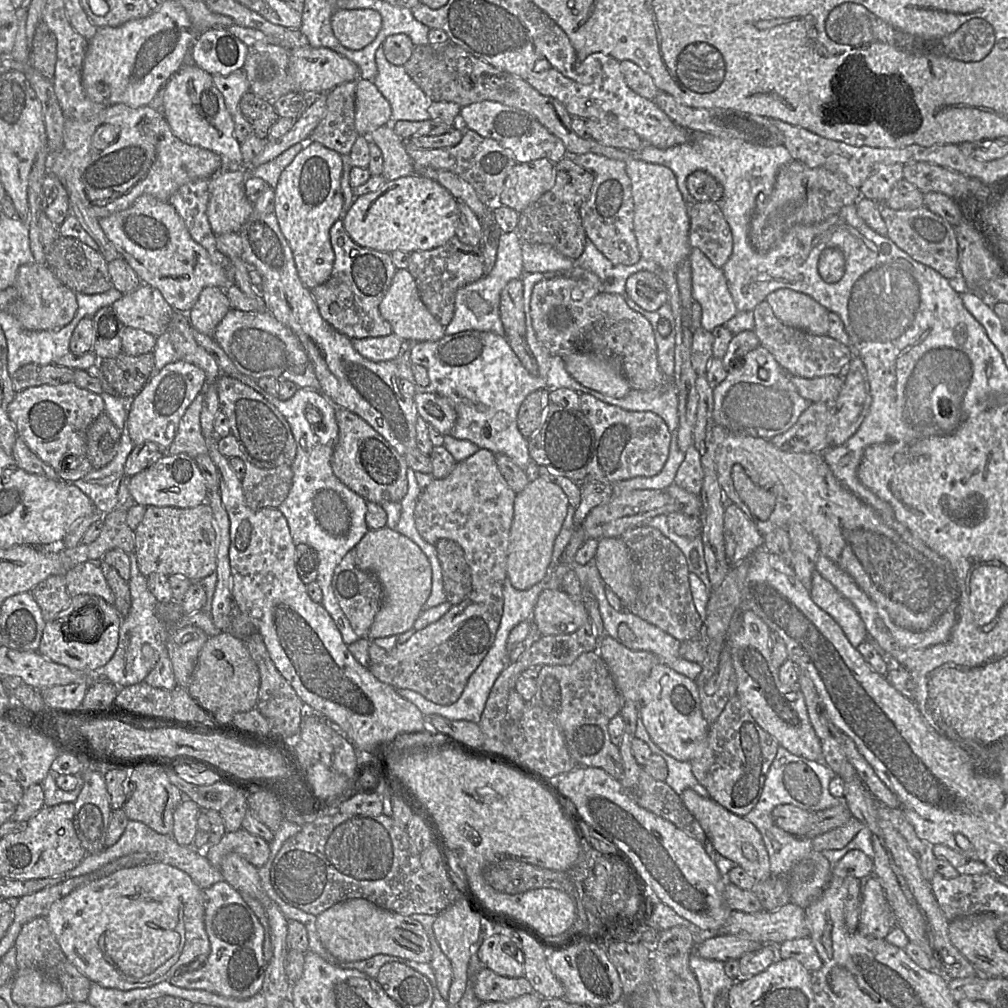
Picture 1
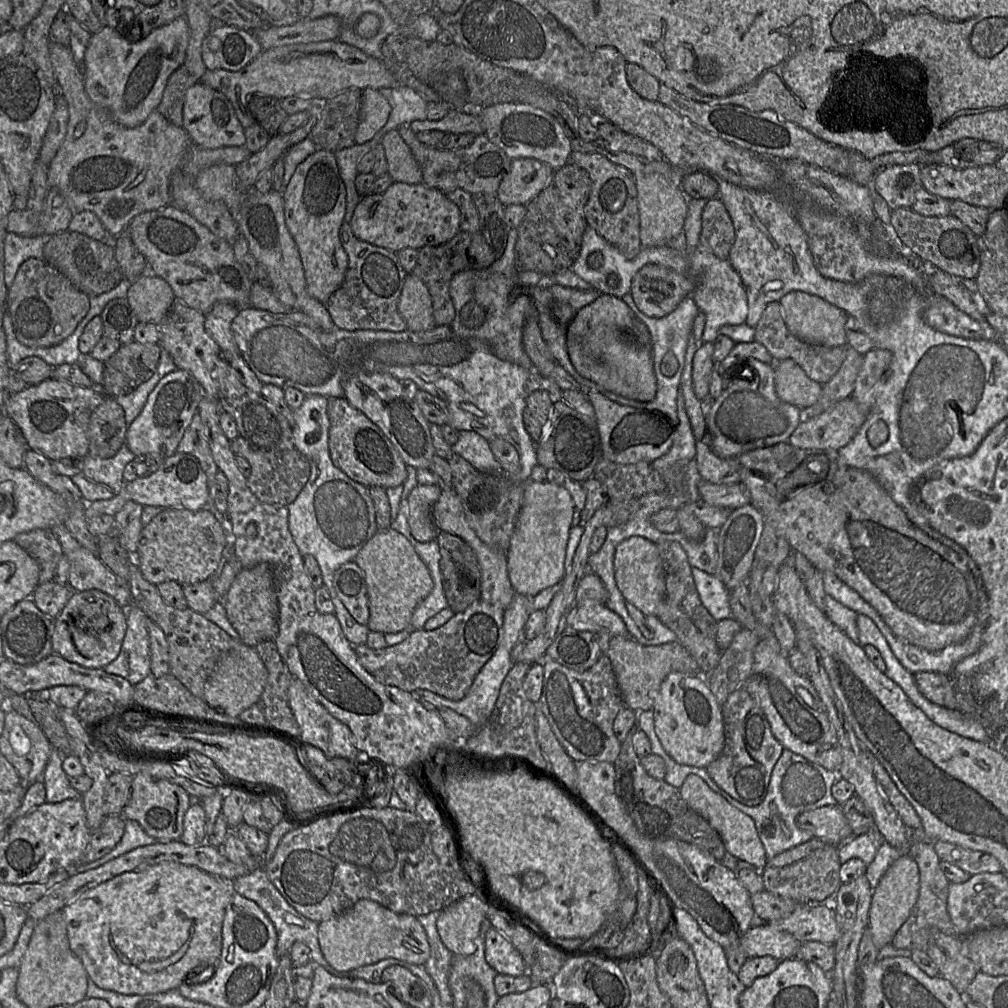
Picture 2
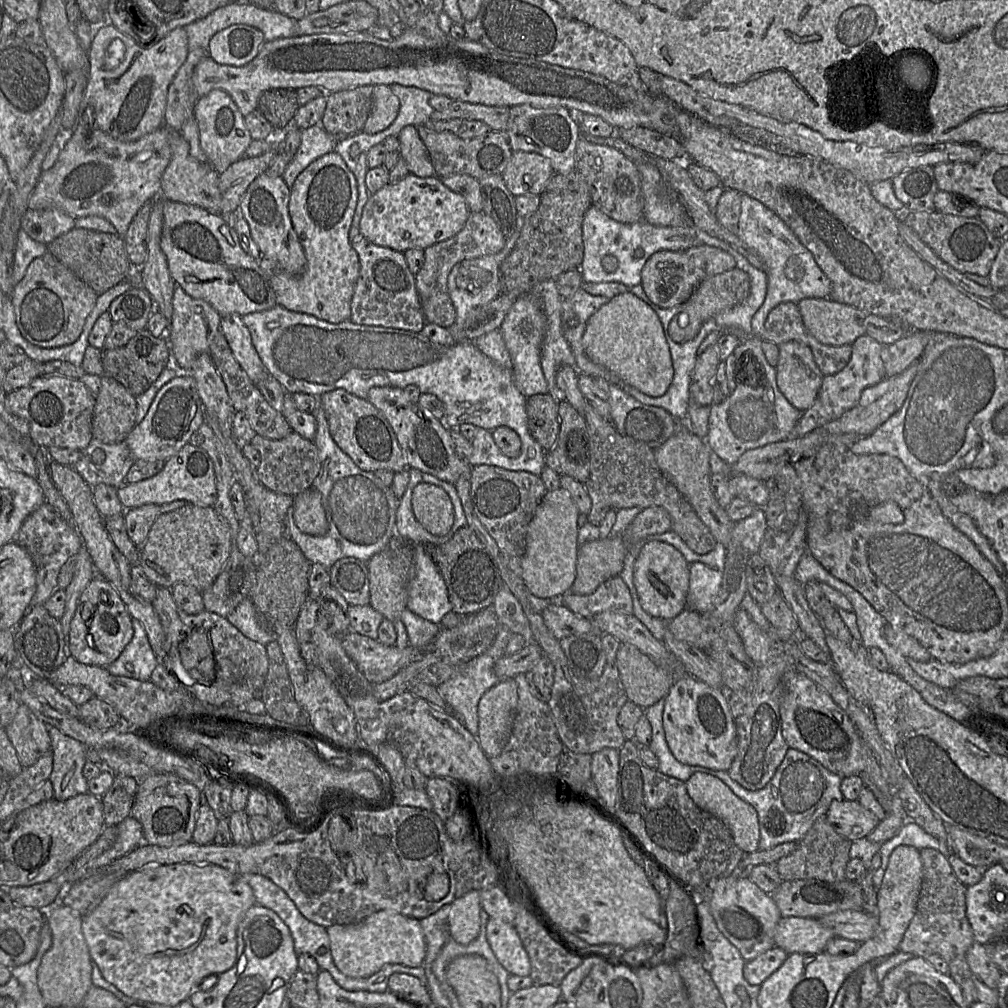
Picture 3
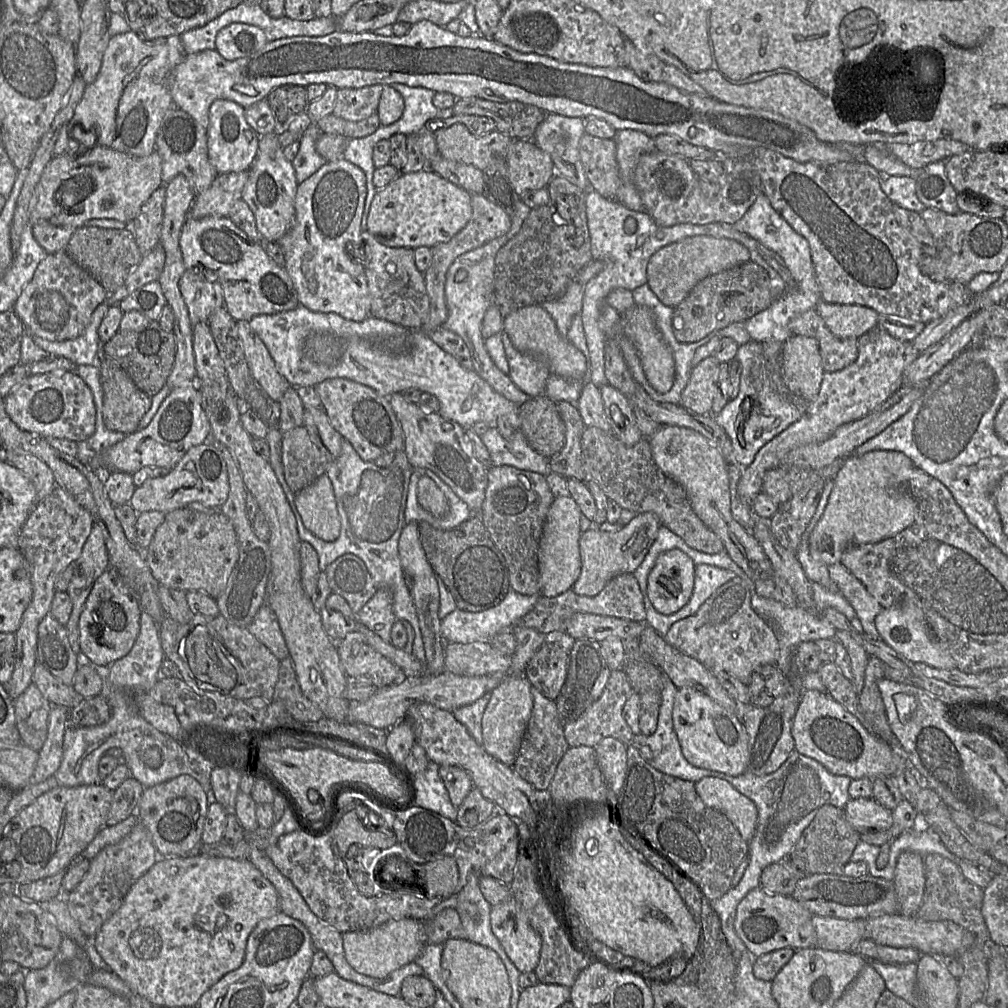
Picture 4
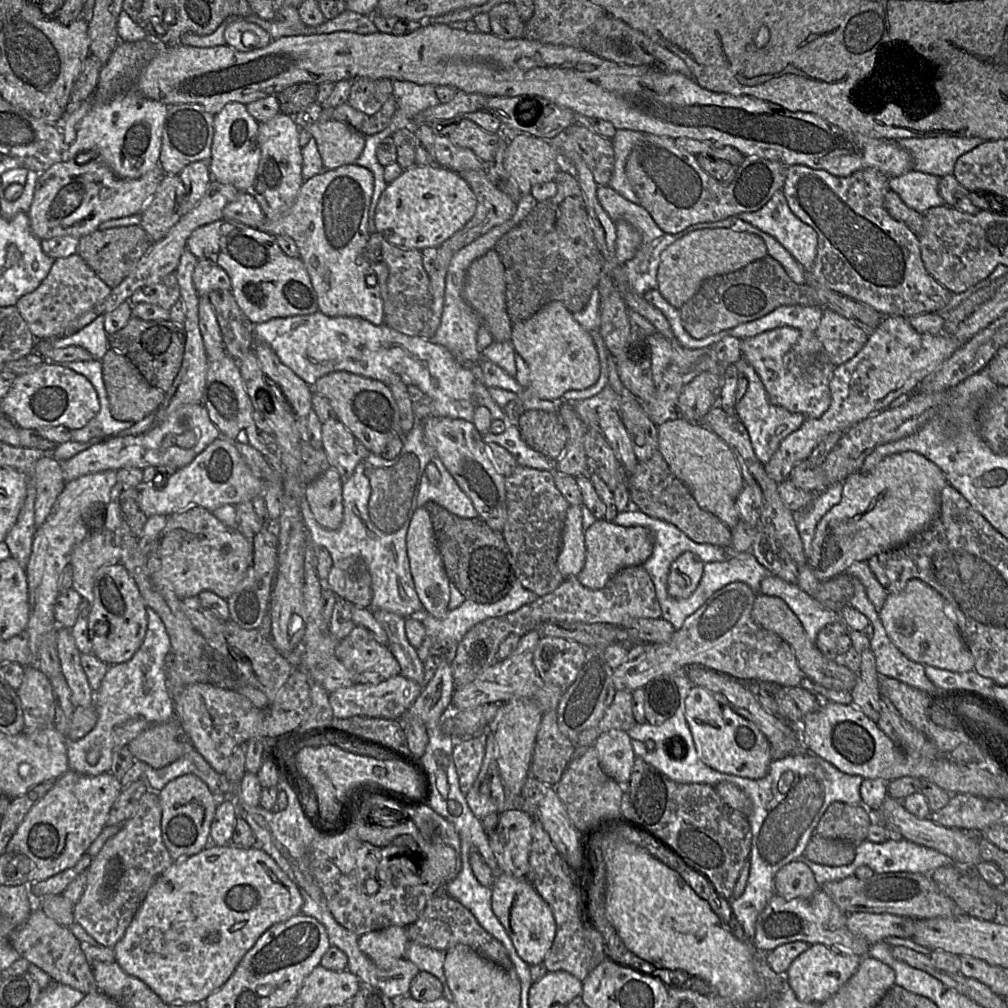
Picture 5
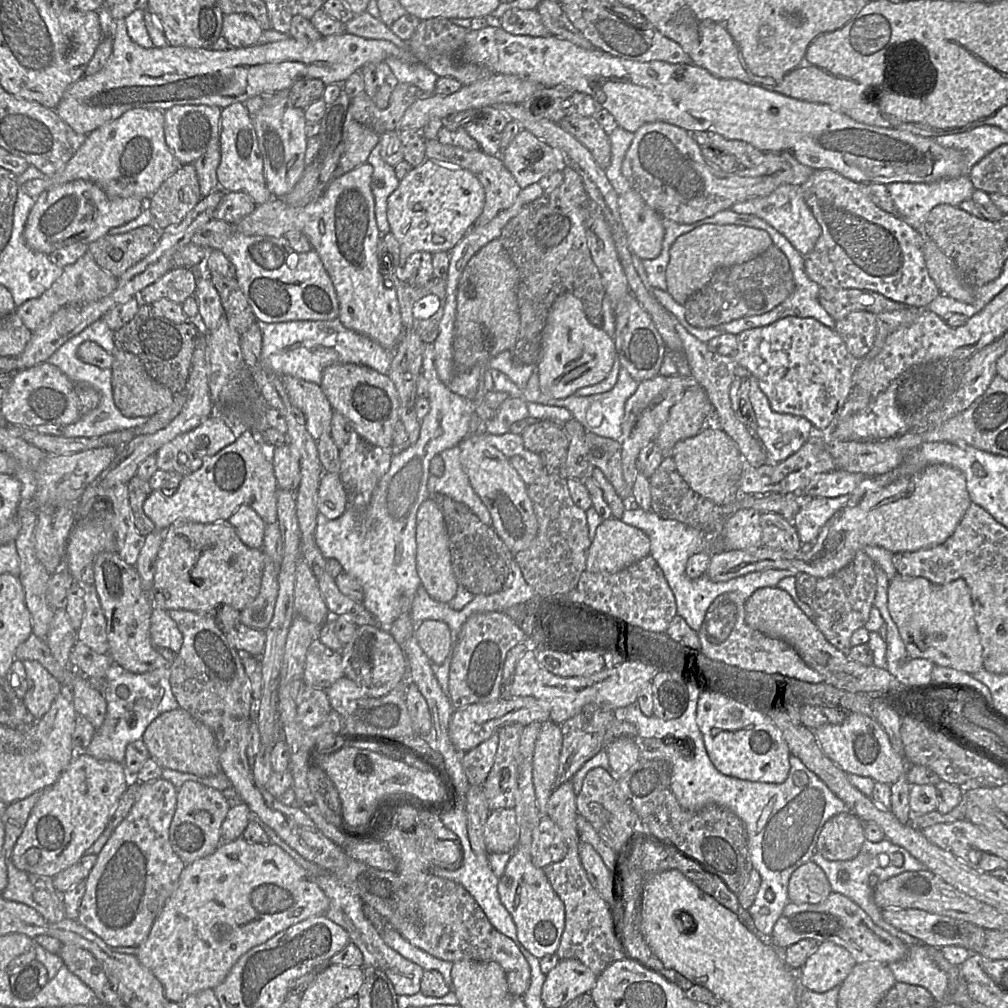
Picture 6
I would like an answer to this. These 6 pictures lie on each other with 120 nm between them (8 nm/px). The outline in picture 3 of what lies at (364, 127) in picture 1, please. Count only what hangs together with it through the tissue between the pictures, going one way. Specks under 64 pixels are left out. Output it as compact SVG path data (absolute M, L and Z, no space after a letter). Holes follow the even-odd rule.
M388 85L374 86L373 108L365 122L363 132L375 134L387 129L397 118L400 109L399 98Z

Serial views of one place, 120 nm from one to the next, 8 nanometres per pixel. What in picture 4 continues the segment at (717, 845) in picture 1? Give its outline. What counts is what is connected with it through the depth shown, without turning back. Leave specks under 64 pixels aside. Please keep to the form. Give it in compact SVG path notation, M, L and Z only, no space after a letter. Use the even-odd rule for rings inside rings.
M704 777L695 783L703 803L723 813L748 843L755 834L758 812L756 805L726 780Z

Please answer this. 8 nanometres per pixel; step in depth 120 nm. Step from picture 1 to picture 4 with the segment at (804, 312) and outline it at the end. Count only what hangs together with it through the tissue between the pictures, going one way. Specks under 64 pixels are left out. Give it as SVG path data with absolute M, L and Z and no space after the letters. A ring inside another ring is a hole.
M820 301L815 311L839 338L859 338L878 325L879 314L866 306Z

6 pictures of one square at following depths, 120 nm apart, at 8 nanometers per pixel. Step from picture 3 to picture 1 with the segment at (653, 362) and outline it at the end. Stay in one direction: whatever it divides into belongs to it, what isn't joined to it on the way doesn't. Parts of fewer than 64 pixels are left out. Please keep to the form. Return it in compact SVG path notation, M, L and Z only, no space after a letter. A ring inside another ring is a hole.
M575 351L564 359L567 372L580 384L614 398L623 398L632 390L622 370L609 360L591 352Z

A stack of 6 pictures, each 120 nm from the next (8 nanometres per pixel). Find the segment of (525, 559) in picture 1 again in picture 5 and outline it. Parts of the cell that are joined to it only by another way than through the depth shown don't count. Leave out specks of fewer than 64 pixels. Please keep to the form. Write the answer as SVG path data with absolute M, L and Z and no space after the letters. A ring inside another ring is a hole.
M570 505L562 531L557 567L565 579L579 575L586 562L585 533L581 506Z

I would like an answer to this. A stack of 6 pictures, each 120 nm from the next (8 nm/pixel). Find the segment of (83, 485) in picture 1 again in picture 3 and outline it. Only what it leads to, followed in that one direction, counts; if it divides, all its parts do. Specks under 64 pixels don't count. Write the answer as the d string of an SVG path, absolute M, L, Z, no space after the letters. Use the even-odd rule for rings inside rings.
M93 437L81 453L81 458L73 467L91 488L99 484L121 488L127 483L128 471L136 461L126 441L118 444L104 444ZM97 449L105 453L105 461L102 464L95 464L93 461L93 453Z

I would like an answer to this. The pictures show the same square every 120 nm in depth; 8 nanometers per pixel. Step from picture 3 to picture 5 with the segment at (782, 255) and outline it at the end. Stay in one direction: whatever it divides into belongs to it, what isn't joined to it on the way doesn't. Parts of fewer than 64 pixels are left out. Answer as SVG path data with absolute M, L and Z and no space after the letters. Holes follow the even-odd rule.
M782 191L776 192L759 210L742 213L737 215L737 217L775 238L806 272L810 272L816 258L818 244L817 234L812 227L802 222L791 211ZM784 305L735 331L729 330L729 335L745 339L784 326L814 332L819 326L822 315L823 308L820 307Z

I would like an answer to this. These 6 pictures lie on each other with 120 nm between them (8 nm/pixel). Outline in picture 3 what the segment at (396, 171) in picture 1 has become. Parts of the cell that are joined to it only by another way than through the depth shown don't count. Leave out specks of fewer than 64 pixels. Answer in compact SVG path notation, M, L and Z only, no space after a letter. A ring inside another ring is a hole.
M415 126L404 127L398 135L400 156L406 162L410 174L421 178L435 176L428 149Z

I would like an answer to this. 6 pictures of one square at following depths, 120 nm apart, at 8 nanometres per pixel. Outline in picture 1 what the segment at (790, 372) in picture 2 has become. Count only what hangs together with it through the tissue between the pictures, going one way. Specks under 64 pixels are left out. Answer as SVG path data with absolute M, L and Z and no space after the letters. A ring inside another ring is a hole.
M829 375L806 379L799 376L790 376L799 395L813 403L834 403L844 385L842 375Z

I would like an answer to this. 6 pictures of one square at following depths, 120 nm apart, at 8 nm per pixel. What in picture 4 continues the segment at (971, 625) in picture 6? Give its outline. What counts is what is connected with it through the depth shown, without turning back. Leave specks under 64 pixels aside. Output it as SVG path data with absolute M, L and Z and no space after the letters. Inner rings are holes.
M904 599L893 607L882 609L875 624L880 639L912 663L924 663L937 669L956 668L954 659L933 634L922 608L914 599Z

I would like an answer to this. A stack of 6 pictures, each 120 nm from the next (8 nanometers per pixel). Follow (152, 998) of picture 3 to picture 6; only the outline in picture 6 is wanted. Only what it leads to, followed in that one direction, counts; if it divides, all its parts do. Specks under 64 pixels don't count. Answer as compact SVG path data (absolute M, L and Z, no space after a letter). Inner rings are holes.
M238 838L222 842L210 855L186 864L178 885L154 920L136 957L162 984L165 996L179 1002L204 989L214 989L238 959L277 933L312 916L324 916L329 899L306 870L282 848Z

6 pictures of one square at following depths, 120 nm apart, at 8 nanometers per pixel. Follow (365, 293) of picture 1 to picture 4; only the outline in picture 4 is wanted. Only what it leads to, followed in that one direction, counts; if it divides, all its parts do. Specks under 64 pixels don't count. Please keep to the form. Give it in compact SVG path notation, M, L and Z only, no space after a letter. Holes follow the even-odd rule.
M362 231L361 238L367 244L364 267L371 298L370 316L419 330L429 317L430 301L424 275L415 265L414 249L387 247L368 231Z

